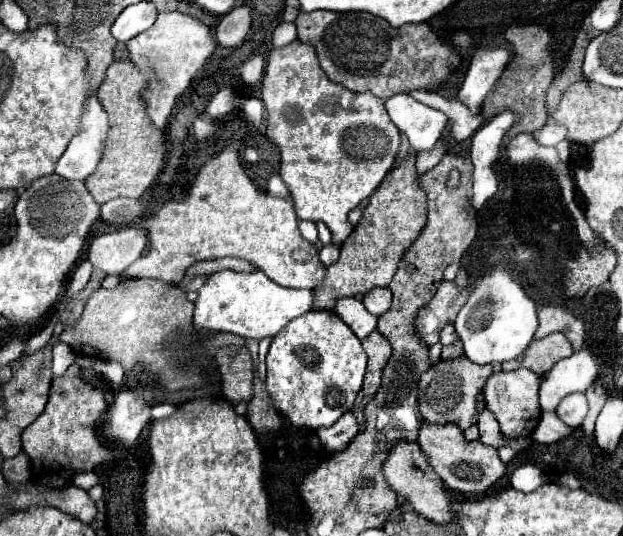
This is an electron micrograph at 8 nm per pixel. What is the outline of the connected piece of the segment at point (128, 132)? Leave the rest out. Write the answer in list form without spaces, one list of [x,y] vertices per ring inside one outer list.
[[[127,60],[113,62],[107,68],[107,76],[101,88],[97,90],[97,96],[105,112],[109,114],[109,130],[103,156],[97,170],[85,180],[85,186],[93,194],[97,204],[105,204],[119,196],[139,198],[163,170],[163,134],[153,122],[149,122],[145,102],[141,100],[143,80],[145,78],[141,76],[141,72],[137,72],[137,68],[133,68],[133,64],[129,64]]]

